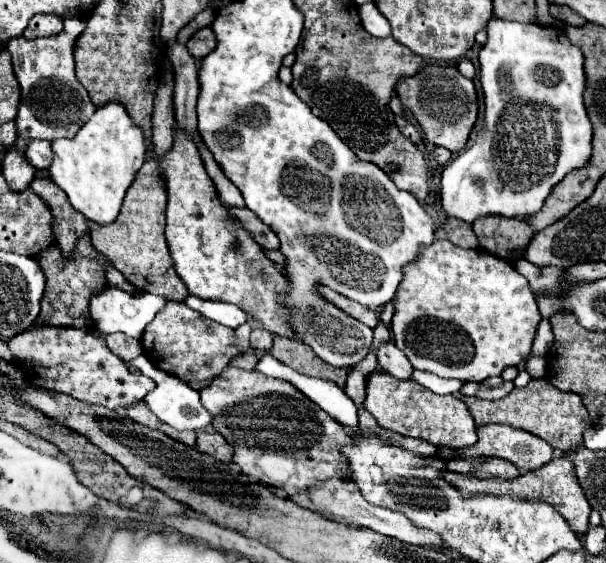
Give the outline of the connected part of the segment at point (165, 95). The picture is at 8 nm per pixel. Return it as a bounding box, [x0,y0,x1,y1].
[90,66,188,302]

